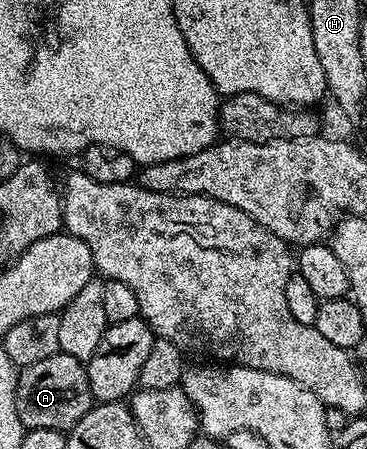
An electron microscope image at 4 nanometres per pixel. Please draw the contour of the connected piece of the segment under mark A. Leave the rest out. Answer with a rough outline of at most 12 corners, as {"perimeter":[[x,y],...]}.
{"perimeter":[[59,350],[21,369],[23,429],[67,433],[96,401]]}

